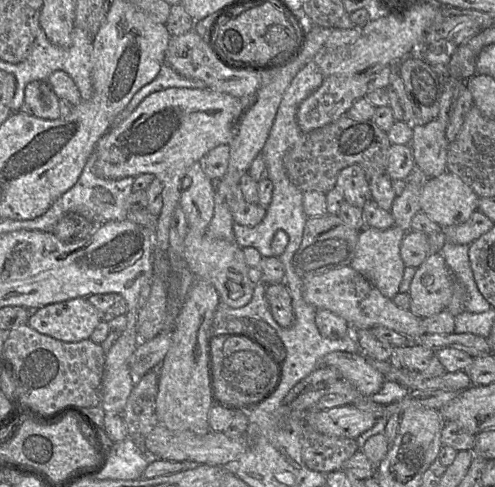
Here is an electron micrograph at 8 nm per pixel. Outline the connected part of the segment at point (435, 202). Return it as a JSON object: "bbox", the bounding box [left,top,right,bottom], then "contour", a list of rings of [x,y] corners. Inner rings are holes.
{"bbox":[420,171,479,226],"contour":[[[450,171],[425,180],[420,197],[421,211],[443,226],[466,222],[478,210],[479,196]]]}

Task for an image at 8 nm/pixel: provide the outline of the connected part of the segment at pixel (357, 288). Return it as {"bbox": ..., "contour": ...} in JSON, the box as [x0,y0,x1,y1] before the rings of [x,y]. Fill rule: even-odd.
{"bbox":[303,266,425,340],"contour":[[[350,266],[303,280],[303,298],[307,303],[315,309],[325,309],[339,315],[355,330],[382,326],[402,333],[411,340],[416,340],[425,333],[422,318],[397,307],[392,299],[385,297],[369,279]]]}

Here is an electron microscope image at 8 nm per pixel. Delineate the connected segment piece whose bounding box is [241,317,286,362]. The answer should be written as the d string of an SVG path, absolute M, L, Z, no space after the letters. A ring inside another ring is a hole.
M247 317L241 320L245 330L242 335L255 341L278 362L284 361L286 349L273 328L260 319Z

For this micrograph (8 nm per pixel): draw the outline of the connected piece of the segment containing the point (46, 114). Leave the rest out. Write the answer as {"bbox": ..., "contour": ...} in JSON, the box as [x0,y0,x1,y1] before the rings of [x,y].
{"bbox":[24,82,61,120],"contour":[[[48,82],[28,83],[24,98],[26,111],[35,117],[54,120],[61,116],[59,98]]]}

